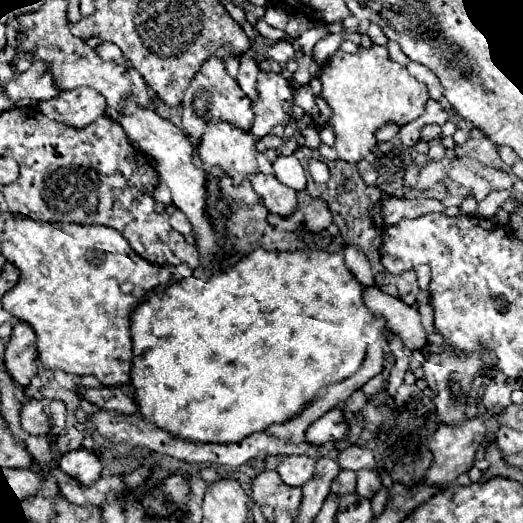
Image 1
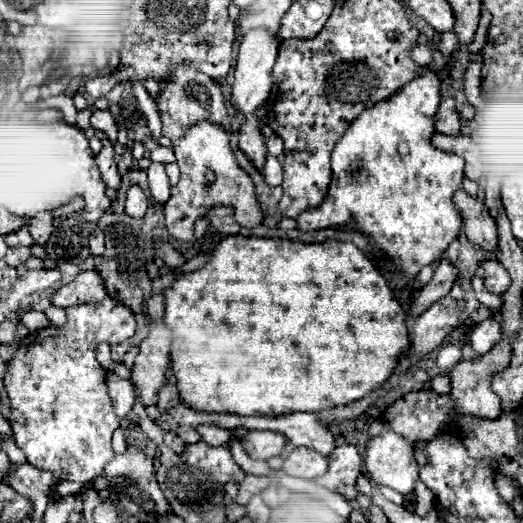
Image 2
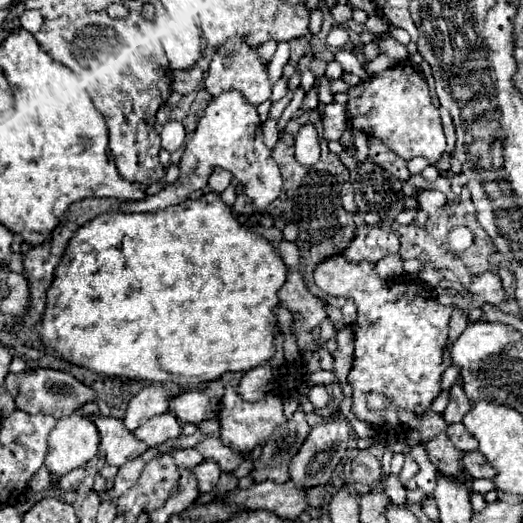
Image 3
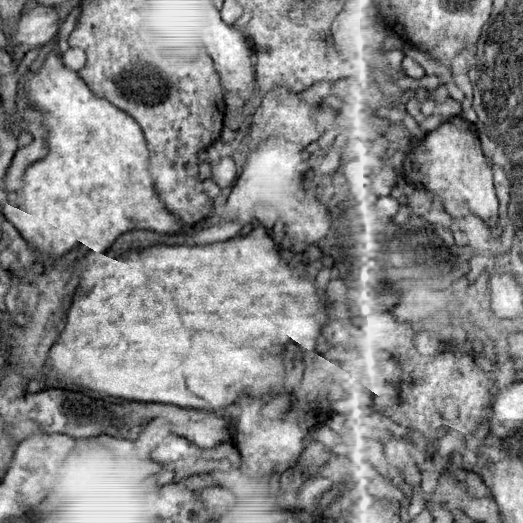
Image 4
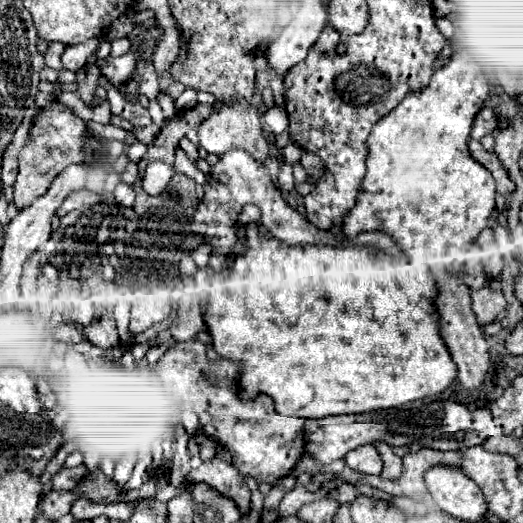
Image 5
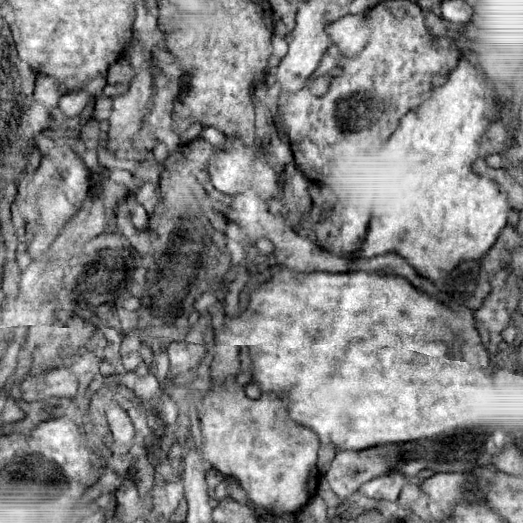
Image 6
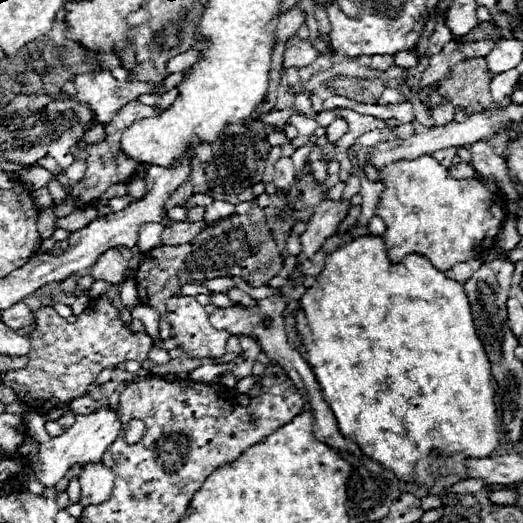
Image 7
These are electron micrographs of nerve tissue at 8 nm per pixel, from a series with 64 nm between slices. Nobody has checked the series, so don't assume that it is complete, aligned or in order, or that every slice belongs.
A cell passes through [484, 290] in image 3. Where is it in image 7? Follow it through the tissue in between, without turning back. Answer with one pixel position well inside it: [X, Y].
[300, 53]

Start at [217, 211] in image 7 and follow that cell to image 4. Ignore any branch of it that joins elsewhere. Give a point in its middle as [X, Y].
[387, 206]

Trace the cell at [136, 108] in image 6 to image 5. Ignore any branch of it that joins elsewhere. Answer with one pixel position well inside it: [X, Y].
[119, 71]

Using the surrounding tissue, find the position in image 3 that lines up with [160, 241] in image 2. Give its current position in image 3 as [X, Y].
[288, 198]

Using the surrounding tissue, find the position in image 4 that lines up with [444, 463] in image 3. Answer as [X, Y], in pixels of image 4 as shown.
[461, 512]

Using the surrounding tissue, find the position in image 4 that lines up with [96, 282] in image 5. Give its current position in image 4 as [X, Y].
[416, 293]

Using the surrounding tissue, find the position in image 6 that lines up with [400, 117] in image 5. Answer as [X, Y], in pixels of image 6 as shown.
[404, 139]

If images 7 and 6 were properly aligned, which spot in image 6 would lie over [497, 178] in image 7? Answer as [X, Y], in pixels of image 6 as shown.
[253, 518]

